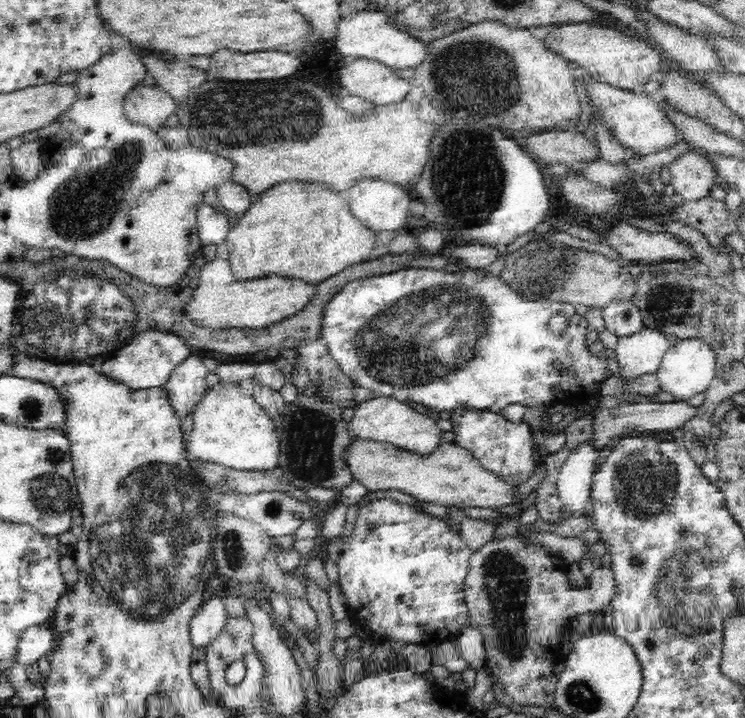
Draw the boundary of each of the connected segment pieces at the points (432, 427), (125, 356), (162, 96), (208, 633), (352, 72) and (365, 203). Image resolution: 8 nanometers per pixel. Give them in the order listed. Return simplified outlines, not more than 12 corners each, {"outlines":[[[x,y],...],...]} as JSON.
{"outlines":[[[396,398],[354,408],[354,434],[430,456],[442,430]],[[144,330],[102,364],[132,390],[160,388],[190,356],[176,334]],[[134,86],[126,118],[160,132],[176,114],[174,98],[158,86]],[[210,598],[190,620],[190,638],[206,648],[228,620],[222,598]],[[374,60],[342,68],[344,92],[374,106],[406,100],[412,82]],[[362,178],[344,196],[372,232],[408,228],[406,186]]]}

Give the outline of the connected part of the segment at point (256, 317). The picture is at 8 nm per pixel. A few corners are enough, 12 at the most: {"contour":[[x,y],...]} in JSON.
{"contour":[[202,266],[186,316],[210,330],[262,330],[302,310],[320,284],[238,282]]}

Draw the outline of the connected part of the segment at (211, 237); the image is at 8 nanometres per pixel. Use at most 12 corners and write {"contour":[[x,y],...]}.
{"contour":[[198,208],[200,246],[220,246],[230,234],[226,214]]}

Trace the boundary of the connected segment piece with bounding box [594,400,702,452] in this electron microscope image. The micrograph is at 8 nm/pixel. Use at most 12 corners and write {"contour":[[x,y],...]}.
{"contour":[[682,400],[598,410],[594,450],[628,434],[674,432],[702,414]]}

